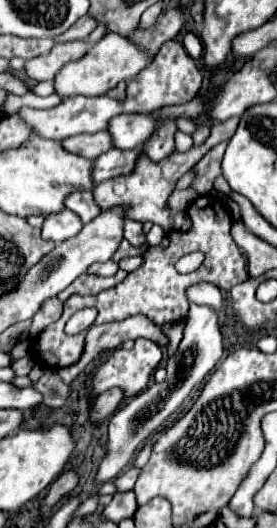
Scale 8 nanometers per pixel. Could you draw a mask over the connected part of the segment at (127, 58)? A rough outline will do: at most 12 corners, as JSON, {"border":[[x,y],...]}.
{"border":[[105,34],[55,76],[61,96],[101,96],[153,56]]}

